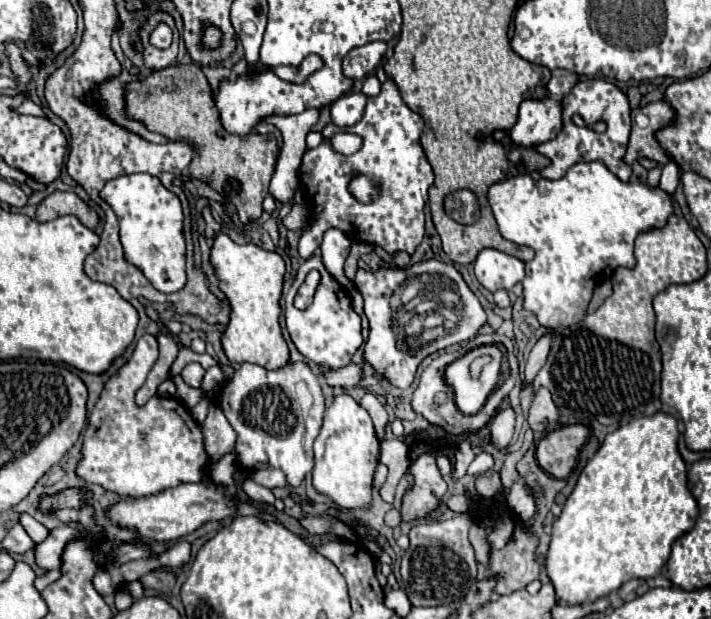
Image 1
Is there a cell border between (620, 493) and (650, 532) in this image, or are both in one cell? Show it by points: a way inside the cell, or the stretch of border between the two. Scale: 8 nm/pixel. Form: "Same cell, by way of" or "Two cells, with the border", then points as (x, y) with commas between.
Same cell, by way of (630, 510), (641, 523)

